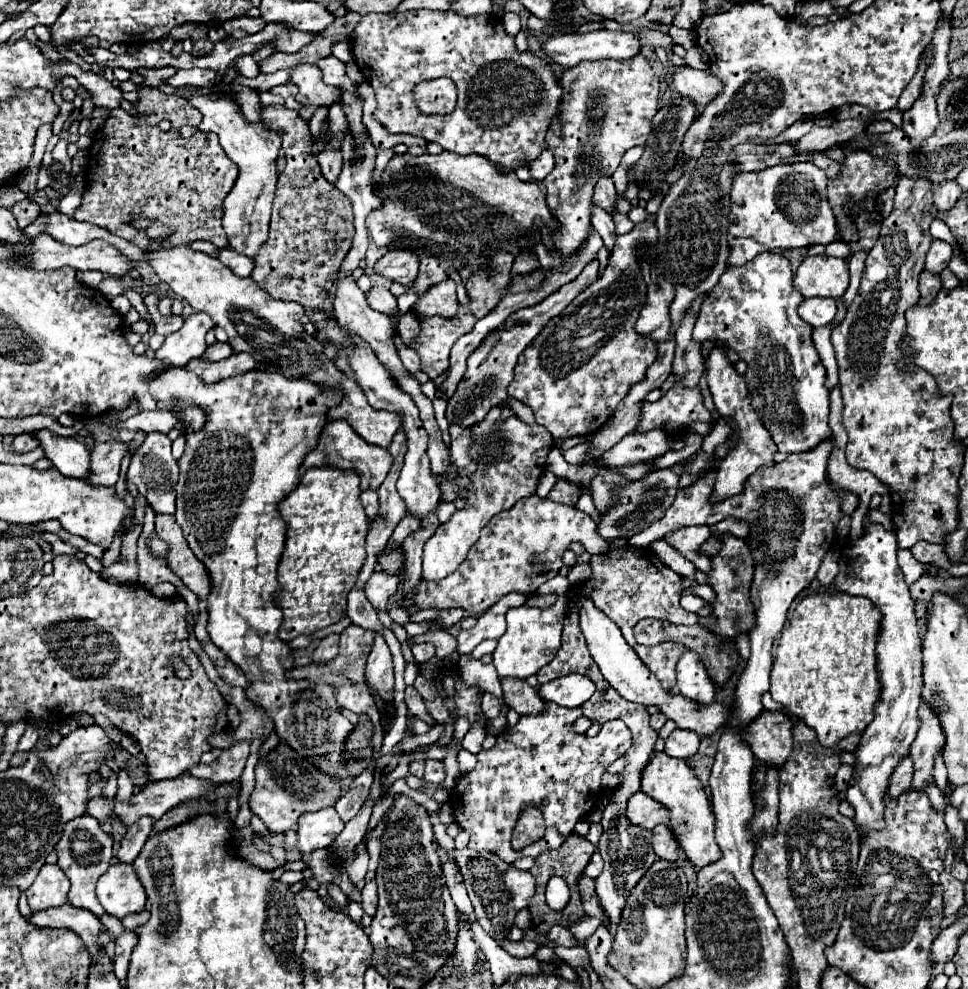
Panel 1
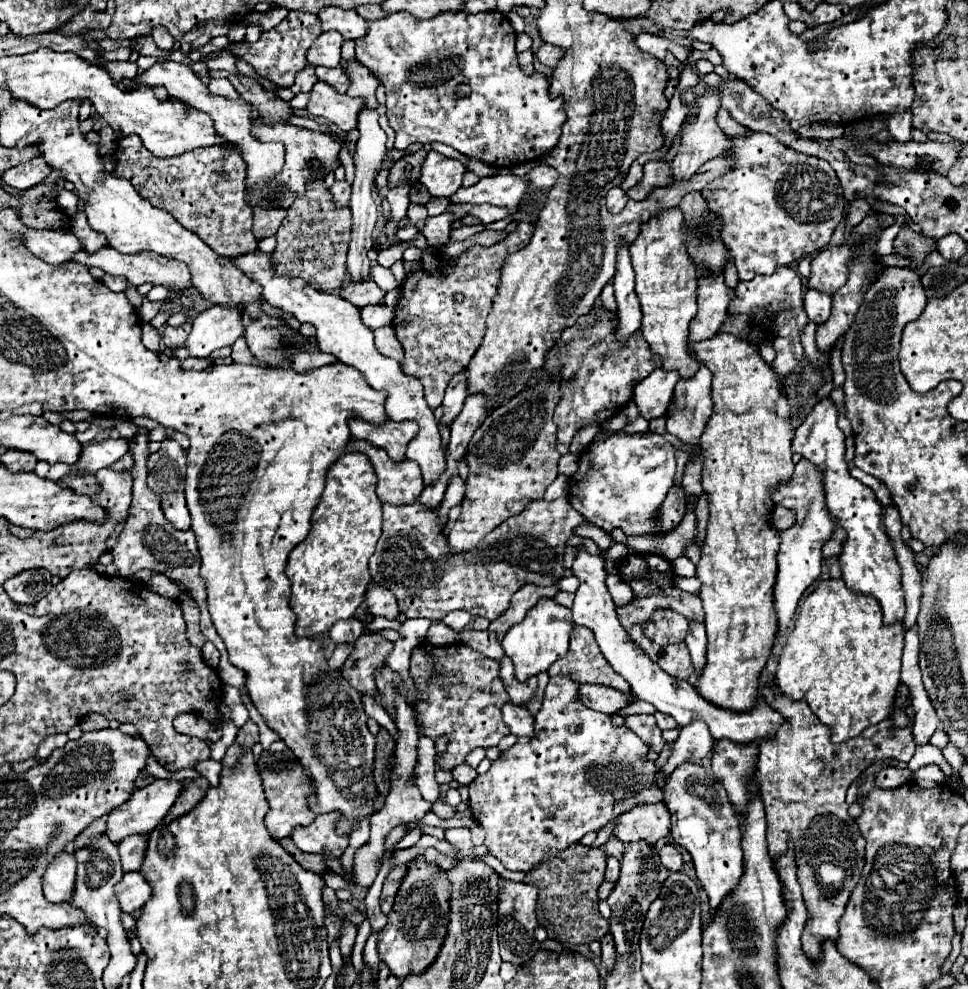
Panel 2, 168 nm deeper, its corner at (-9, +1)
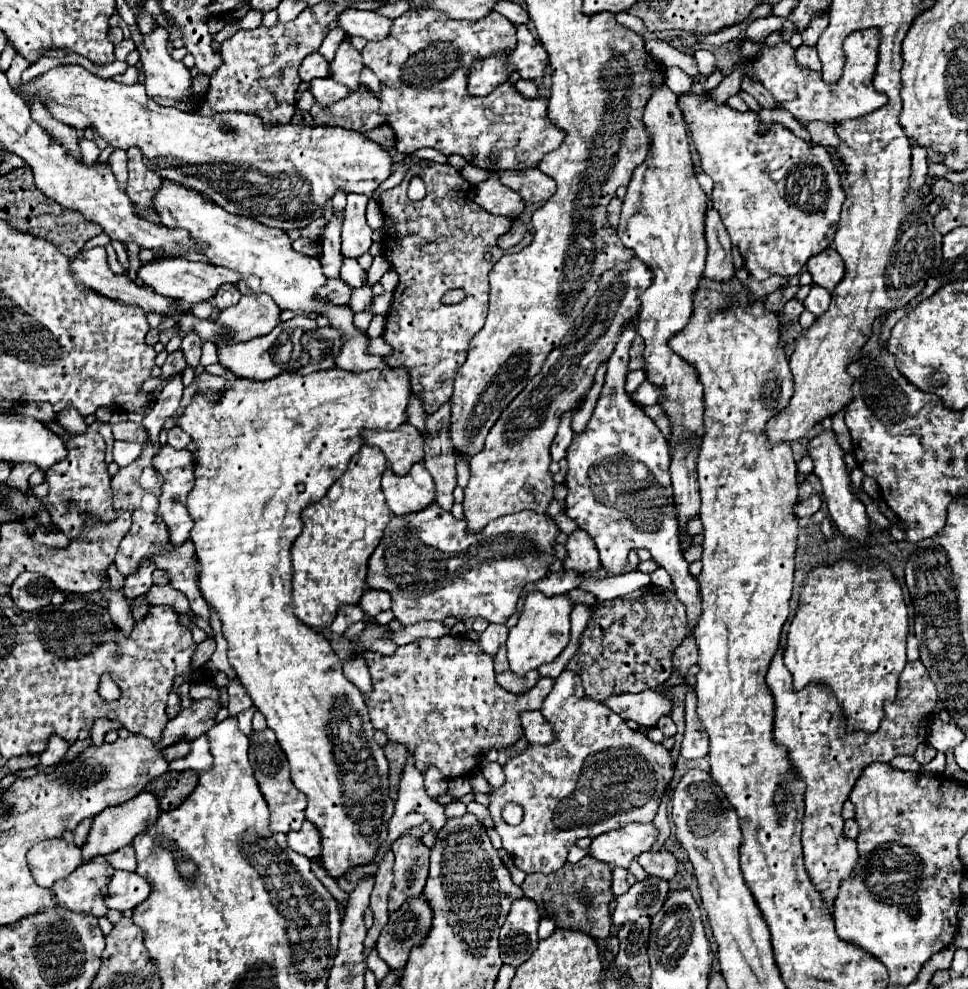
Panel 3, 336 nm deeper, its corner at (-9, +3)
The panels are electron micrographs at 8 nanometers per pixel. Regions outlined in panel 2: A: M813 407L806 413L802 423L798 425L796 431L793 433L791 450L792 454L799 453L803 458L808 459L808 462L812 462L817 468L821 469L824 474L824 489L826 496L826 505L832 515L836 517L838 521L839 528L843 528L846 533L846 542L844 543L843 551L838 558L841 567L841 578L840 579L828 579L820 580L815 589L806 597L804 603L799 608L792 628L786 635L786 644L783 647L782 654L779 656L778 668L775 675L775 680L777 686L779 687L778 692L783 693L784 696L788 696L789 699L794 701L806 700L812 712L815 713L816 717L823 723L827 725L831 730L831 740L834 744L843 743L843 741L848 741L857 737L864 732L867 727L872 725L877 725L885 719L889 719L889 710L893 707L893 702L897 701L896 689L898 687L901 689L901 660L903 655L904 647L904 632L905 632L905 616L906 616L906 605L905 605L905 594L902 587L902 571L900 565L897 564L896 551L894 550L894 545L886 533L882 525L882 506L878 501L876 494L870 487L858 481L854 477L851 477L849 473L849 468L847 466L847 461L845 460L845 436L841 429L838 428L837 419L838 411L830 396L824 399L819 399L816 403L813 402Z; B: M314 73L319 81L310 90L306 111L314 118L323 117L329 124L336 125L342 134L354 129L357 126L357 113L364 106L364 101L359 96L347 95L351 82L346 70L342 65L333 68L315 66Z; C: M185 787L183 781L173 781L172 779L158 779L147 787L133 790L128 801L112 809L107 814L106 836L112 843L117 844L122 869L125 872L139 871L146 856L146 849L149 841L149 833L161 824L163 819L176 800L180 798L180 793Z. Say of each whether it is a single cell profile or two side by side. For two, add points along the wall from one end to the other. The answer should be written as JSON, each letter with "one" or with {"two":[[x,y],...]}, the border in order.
{"A":{"two":[[841,577],[852,590],[868,594],[877,600],[885,624],[903,625]]},"B":{"two":[[319,80],[325,80],[337,90],[346,92]]},"C":{"two":[[148,834],[130,834],[117,844]]}}

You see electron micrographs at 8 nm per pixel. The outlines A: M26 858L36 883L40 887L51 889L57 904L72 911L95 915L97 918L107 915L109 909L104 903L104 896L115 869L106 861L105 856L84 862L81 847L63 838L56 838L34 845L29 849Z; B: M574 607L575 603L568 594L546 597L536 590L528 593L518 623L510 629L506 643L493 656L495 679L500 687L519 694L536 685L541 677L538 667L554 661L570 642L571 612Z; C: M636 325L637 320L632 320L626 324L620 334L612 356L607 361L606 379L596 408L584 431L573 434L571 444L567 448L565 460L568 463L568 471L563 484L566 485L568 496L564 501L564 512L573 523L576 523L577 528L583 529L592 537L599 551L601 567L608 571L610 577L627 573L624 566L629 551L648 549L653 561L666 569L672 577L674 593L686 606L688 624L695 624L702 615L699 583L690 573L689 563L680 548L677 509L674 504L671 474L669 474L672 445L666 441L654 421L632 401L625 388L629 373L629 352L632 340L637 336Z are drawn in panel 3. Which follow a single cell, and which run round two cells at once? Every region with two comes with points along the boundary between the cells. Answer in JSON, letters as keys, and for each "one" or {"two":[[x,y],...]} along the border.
{"A":{"two":[[85,862],[82,862],[65,877],[57,880],[51,888]]},"B":{"two":[[505,643],[506,660],[513,672],[524,674],[528,670],[536,670]]},"C":"one"}

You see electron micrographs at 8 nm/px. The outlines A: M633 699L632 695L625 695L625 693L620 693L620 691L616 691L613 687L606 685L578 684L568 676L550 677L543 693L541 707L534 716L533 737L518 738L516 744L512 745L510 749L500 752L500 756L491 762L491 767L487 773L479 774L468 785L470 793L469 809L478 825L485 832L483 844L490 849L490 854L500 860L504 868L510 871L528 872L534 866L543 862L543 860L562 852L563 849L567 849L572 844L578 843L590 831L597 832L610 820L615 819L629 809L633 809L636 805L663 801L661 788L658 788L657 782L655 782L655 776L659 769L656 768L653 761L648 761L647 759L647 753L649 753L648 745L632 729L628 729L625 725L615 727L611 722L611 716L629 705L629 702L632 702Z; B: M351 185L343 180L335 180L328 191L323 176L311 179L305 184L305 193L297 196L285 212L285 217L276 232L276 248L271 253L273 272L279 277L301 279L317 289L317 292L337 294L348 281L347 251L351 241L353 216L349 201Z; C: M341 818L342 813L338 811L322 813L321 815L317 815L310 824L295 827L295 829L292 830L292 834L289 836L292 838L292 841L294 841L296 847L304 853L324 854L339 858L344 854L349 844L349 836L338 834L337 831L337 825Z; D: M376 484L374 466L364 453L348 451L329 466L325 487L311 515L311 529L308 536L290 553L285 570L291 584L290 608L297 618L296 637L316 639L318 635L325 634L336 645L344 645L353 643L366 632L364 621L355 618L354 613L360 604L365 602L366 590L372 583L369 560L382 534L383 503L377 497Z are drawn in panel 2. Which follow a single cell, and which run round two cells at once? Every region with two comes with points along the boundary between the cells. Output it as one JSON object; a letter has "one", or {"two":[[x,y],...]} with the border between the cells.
{"A":{"two":[[579,684],[576,696],[586,706],[611,715]]},"B":{"two":[[330,190],[329,192],[333,200],[338,205],[348,206]]},"C":"one","D":{"two":[[353,616],[338,620],[328,630],[327,635]]}}

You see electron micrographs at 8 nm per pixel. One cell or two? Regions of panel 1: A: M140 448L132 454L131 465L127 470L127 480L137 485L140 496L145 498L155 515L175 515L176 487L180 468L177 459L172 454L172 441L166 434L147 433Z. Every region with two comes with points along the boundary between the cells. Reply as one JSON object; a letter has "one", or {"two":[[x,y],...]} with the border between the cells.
{"A":"one"}

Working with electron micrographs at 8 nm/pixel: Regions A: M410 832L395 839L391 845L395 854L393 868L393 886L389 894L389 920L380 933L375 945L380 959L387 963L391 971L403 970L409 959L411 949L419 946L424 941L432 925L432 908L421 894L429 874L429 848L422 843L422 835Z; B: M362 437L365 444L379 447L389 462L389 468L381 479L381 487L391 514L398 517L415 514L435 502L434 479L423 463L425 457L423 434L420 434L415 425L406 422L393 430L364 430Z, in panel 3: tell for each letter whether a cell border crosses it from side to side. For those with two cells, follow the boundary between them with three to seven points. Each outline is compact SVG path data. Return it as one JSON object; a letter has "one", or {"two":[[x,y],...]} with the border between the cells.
{"A":{"two":[[420,896],[415,896],[397,910],[389,912]]},"B":{"two":[[422,462],[417,462],[404,475],[396,474],[388,469]]}}

